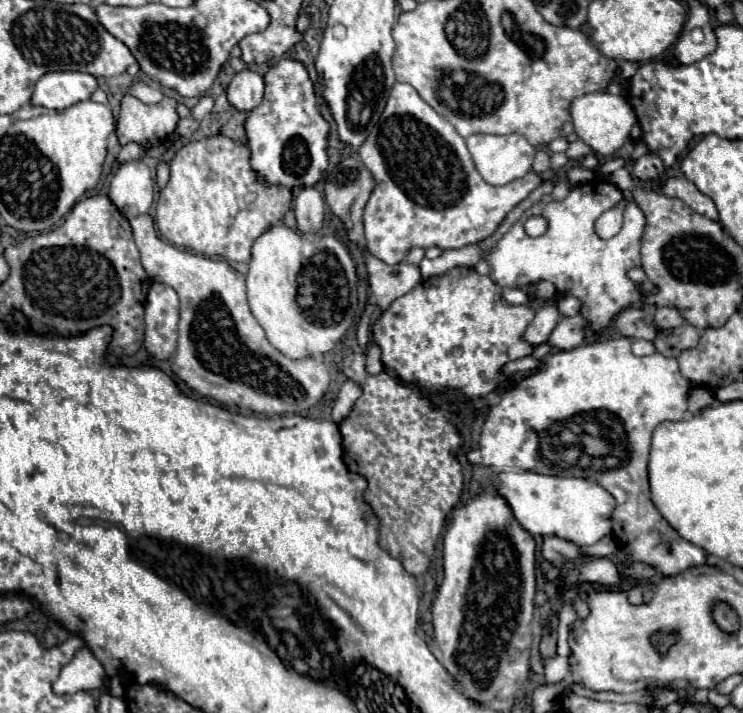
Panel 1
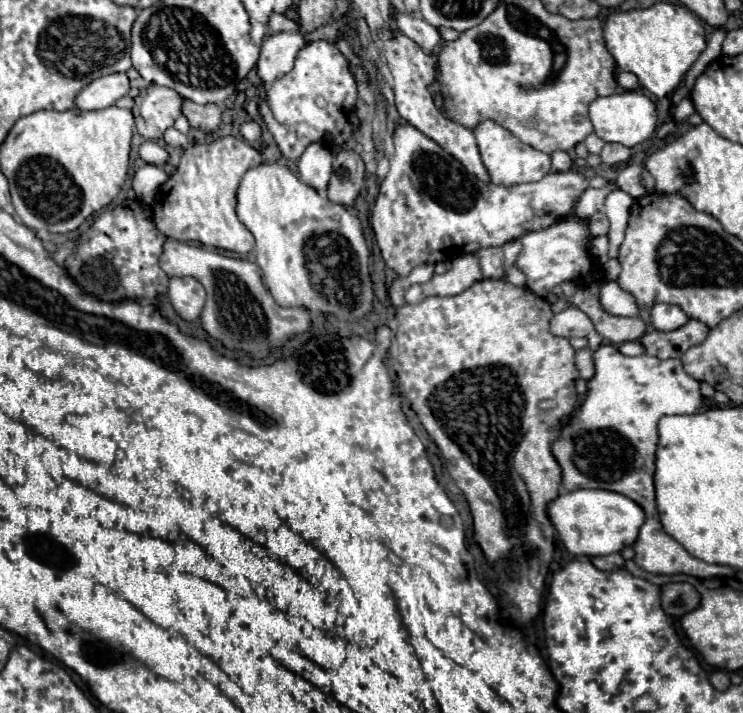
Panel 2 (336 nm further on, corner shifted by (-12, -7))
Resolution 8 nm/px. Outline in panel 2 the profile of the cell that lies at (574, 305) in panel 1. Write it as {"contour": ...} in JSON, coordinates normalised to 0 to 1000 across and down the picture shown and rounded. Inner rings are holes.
{"contour":[[[816,396],[808,404],[808,426],[816,438],[829,443],[859,443],[861,429],[856,426],[853,415],[837,407],[829,396]]]}

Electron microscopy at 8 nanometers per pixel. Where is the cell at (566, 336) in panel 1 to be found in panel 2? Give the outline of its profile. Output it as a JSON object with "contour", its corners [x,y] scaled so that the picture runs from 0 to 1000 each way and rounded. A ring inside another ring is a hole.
{"contour":[[[794,488],[775,491],[775,513],[781,519],[783,533],[791,536],[799,527],[799,505],[797,505],[797,491]]]}

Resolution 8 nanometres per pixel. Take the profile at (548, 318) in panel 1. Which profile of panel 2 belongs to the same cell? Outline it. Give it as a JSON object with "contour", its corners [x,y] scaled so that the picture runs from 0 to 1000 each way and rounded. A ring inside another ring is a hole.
{"contour":[[[773,429],[746,440],[746,446],[740,449],[740,466],[748,471],[759,471],[759,474],[789,471],[794,480],[791,485],[797,491],[802,491],[810,482],[810,471],[799,463],[797,449],[791,449],[791,443]]]}

